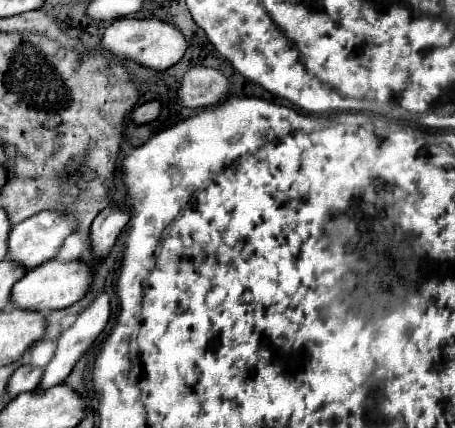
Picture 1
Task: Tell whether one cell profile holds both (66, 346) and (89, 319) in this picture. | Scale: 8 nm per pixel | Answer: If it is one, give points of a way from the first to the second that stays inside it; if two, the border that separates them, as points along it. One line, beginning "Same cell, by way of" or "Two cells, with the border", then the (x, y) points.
Same cell, by way of (75, 333)

